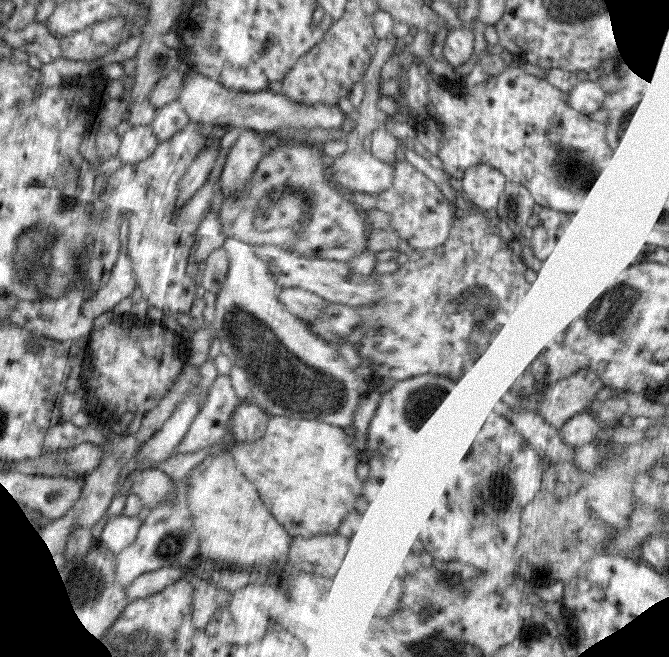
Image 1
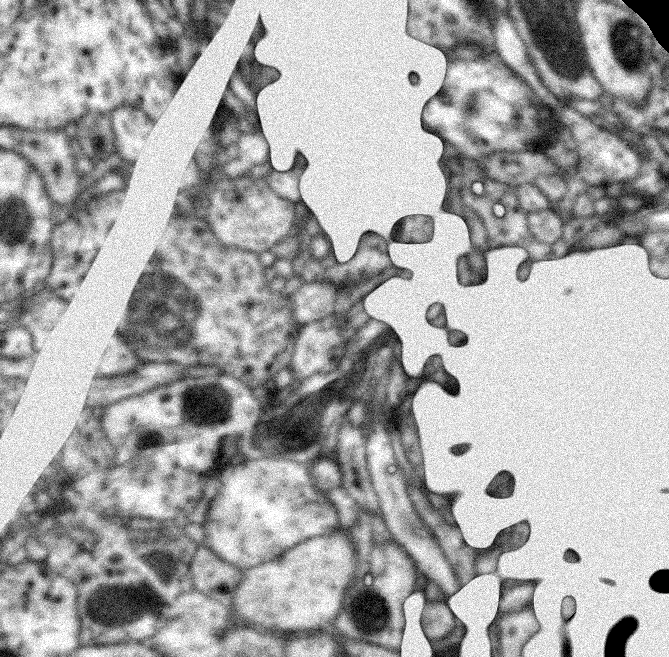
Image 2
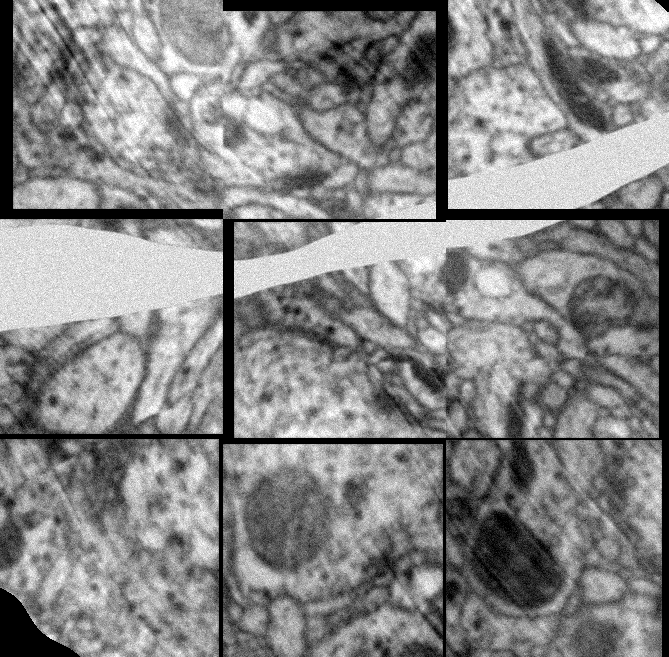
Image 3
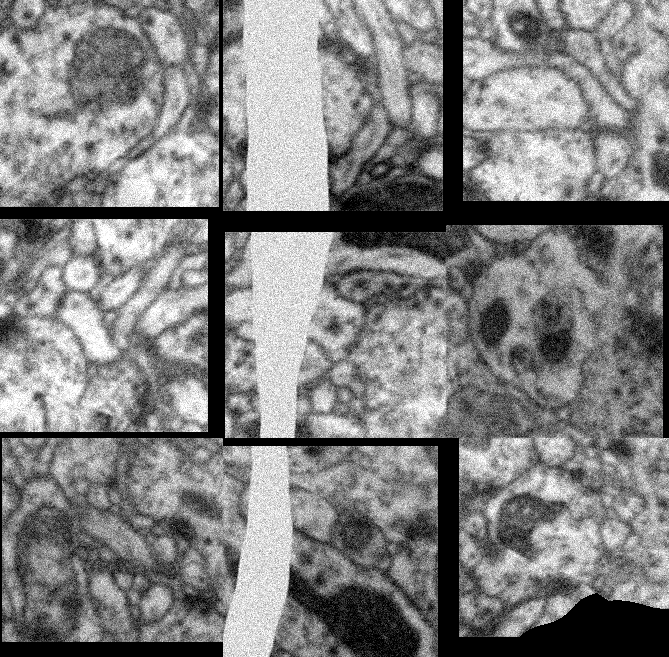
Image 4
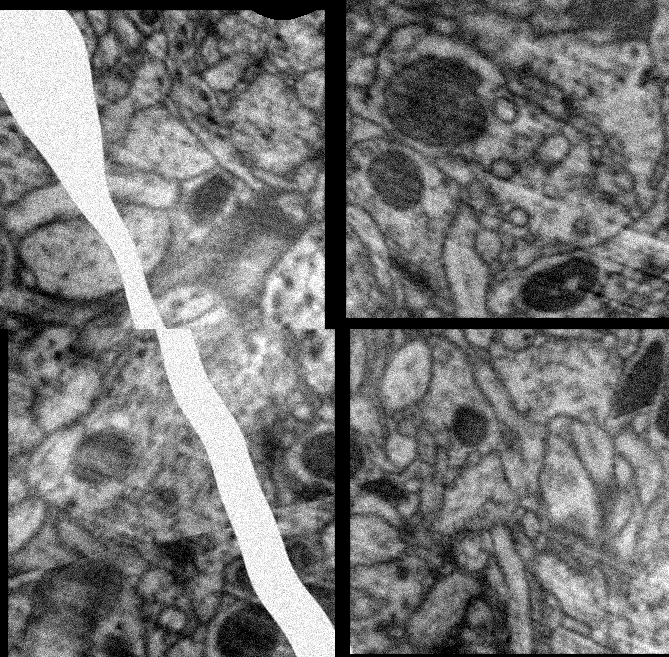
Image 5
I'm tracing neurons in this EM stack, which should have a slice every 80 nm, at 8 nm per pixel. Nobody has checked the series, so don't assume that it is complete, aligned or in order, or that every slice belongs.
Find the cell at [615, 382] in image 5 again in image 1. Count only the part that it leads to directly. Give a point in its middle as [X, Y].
[252, 34]

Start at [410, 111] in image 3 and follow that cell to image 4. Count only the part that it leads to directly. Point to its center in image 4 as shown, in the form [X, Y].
[42, 301]

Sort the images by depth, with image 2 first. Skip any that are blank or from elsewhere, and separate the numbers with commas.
2, 1, 4, 3, 5

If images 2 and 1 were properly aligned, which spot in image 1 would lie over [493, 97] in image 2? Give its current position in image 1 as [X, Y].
[231, 26]

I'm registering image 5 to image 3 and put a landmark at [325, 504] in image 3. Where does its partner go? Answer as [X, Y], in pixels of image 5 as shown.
[141, 484]

